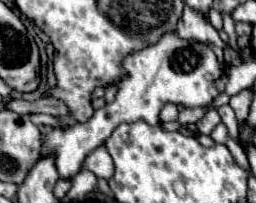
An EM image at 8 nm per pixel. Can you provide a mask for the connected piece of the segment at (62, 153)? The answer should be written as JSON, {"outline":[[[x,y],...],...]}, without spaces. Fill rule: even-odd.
{"outline":[[[167,33],[155,45],[149,45],[143,51],[125,57],[123,67],[127,69],[127,77],[117,83],[119,93],[113,103],[97,109],[87,123],[69,123],[65,127],[55,127],[43,137],[39,159],[53,155],[59,179],[75,177],[81,171],[85,157],[93,149],[97,149],[111,135],[111,131],[117,129],[117,125],[135,123],[139,119],[157,125],[159,111],[165,103],[175,103],[183,107],[205,107],[219,93],[225,91],[227,83],[227,73],[217,63],[215,53],[207,49],[207,45],[185,41],[177,37],[177,33]]]}

